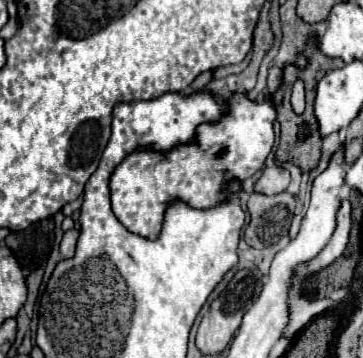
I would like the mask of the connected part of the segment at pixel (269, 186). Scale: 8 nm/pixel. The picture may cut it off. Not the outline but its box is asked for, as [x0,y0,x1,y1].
[255,167,289,195]

